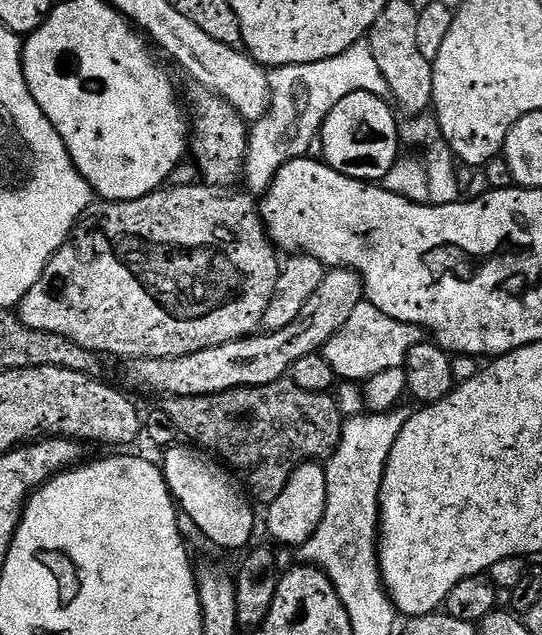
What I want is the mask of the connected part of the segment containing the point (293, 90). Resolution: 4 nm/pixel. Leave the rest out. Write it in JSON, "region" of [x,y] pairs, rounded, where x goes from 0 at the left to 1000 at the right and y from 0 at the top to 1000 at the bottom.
{"region":[[[673,65],[596,96],[506,106],[496,112],[496,132],[504,142],[496,176],[476,194],[465,195],[448,271],[448,288],[474,310],[487,309],[526,257],[572,243],[570,230],[583,222],[600,186],[620,176],[633,153],[648,153],[648,146],[664,143],[705,153],[718,150],[714,128]]]}

